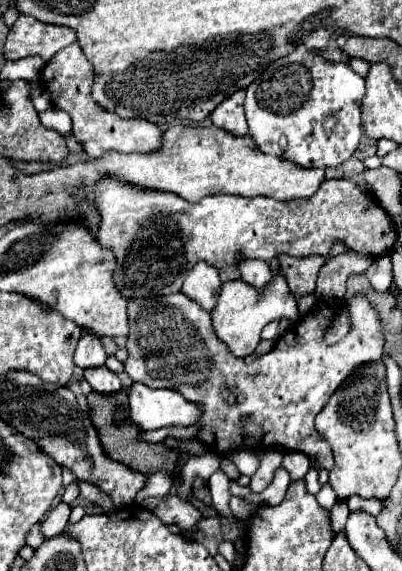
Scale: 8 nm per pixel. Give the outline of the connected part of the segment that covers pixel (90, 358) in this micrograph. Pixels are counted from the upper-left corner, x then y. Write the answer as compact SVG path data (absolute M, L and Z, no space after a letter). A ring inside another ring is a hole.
M83 332L75 350L75 364L79 368L99 368L105 364L105 360L107 360L107 354L101 346L101 340L93 338L93 334Z

